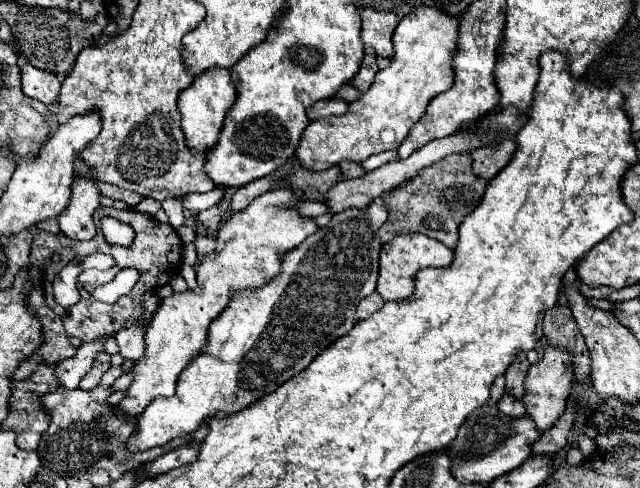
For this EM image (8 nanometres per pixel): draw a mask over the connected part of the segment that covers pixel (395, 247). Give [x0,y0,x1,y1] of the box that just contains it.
[376,234,454,300]

